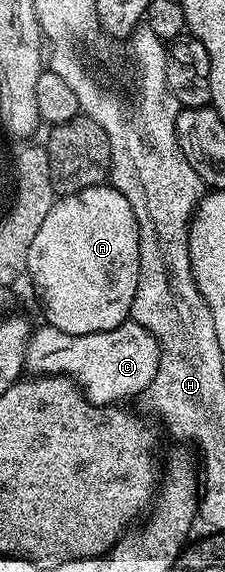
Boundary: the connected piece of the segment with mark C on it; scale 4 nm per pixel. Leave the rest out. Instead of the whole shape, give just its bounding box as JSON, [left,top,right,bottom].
[24,319,160,406]

